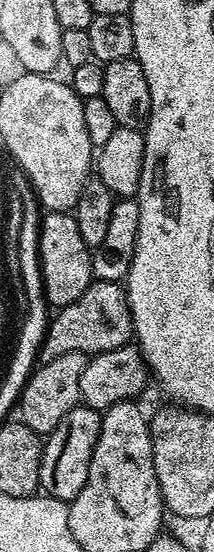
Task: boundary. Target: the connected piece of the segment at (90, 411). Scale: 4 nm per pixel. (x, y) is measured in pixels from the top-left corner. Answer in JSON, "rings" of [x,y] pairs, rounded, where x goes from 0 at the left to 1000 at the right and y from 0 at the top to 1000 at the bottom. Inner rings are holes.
{"rings":[[[374,732],[299,754],[285,768],[266,768],[238,786],[215,788],[182,857],[182,888],[215,900],[322,913],[360,899],[360,891],[397,884],[397,862],[416,862],[416,833],[435,833],[435,812],[453,812],[477,759],[467,745]]]}

